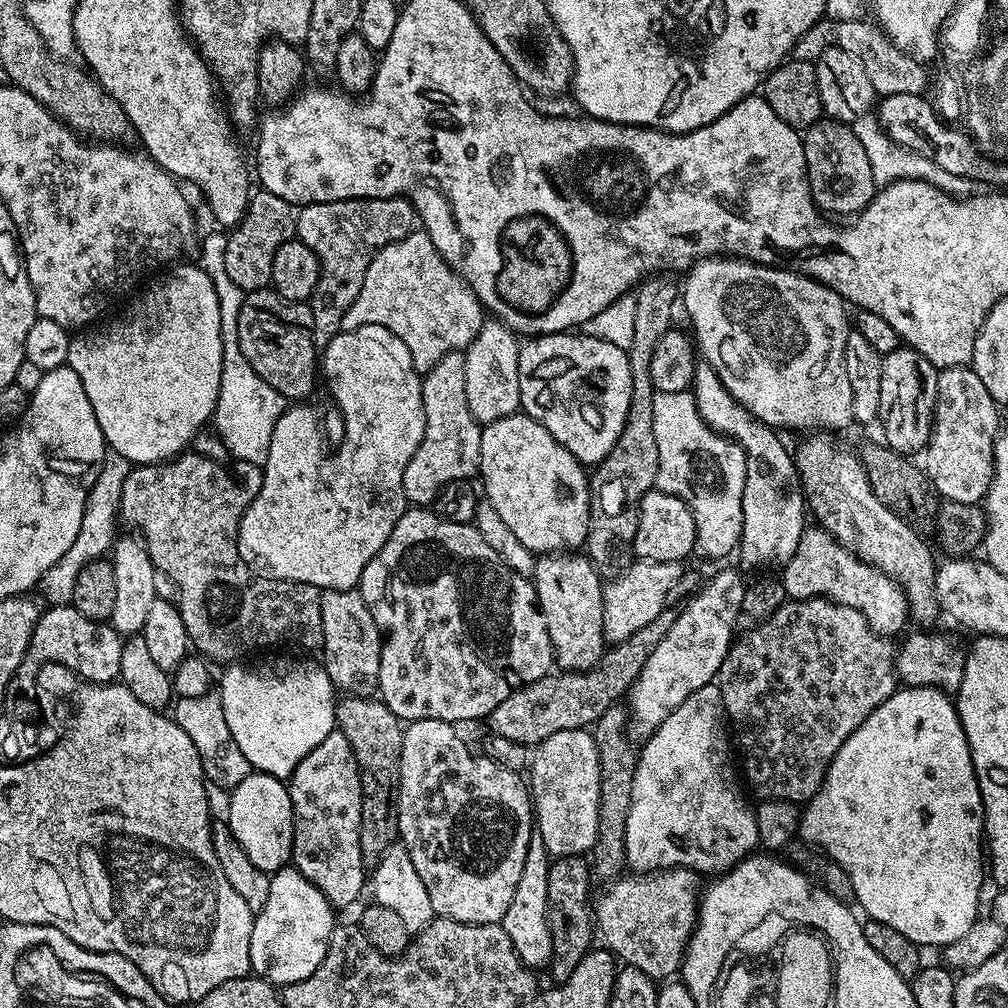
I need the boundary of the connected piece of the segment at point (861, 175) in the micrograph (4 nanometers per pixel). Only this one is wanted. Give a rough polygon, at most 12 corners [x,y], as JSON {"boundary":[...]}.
{"boundary":[[822,118],[805,129],[808,192],[832,216],[878,190],[859,133]]}

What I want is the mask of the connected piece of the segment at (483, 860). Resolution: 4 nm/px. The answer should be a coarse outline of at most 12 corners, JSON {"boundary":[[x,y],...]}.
{"boundary":[[404,728],[398,840],[437,917],[499,924],[534,835],[521,773]]}

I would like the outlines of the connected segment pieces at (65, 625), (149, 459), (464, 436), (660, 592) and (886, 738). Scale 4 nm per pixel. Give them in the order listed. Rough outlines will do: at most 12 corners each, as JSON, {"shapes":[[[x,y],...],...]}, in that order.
{"shapes":[[[72,605],[45,609],[15,687],[61,664],[89,684],[120,674],[123,637]],[[165,271],[73,335],[105,445],[175,460],[213,419],[218,294]],[[463,355],[423,373],[426,430],[402,474],[409,505],[431,505],[479,473],[481,425]],[[637,559],[604,584],[604,638],[658,618],[680,562]],[[892,693],[834,754],[799,835],[918,946],[986,884],[956,705]]]}

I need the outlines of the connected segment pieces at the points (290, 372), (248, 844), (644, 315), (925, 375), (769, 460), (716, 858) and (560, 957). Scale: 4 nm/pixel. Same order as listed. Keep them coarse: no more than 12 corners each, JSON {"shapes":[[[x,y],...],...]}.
{"shapes":[[[247,293],[238,346],[285,401],[318,380],[312,309]],[[253,770],[231,789],[226,823],[266,873],[289,867],[287,783]],[[678,284],[634,289],[630,410],[590,476],[586,555],[619,569],[656,488],[650,358],[674,328]],[[913,348],[883,353],[883,443],[905,457],[932,433],[938,369]],[[706,363],[698,414],[744,449],[742,552],[783,566],[798,554],[806,501],[790,448]],[[722,690],[639,745],[629,869],[723,874],[761,847]],[[584,856],[552,860],[551,971],[569,976],[593,947]]]}

